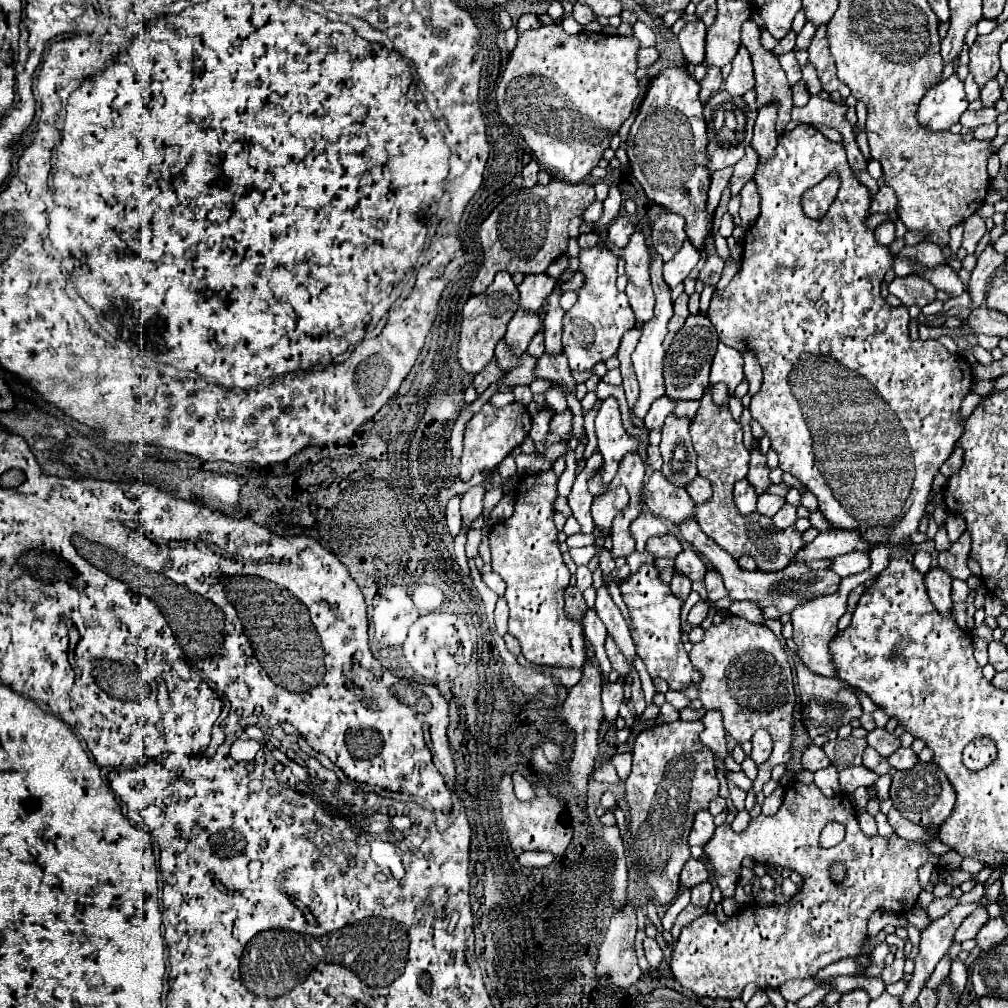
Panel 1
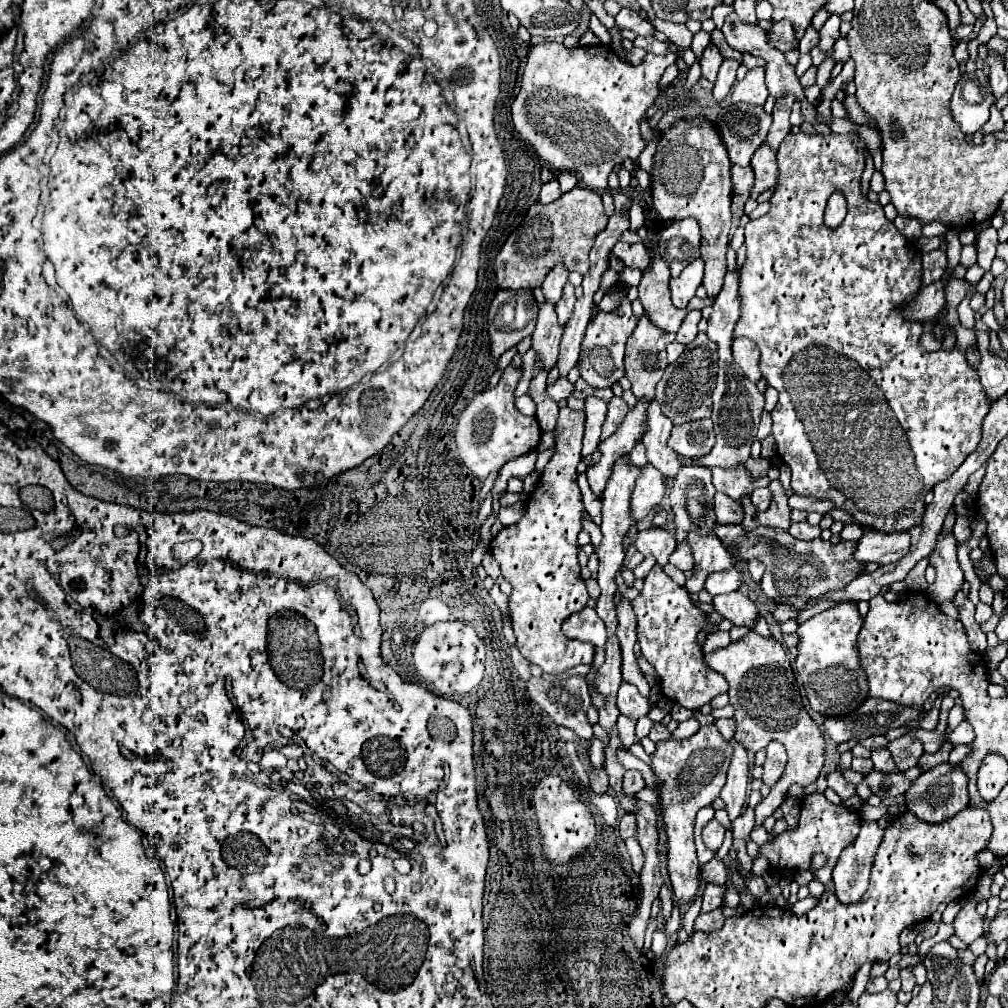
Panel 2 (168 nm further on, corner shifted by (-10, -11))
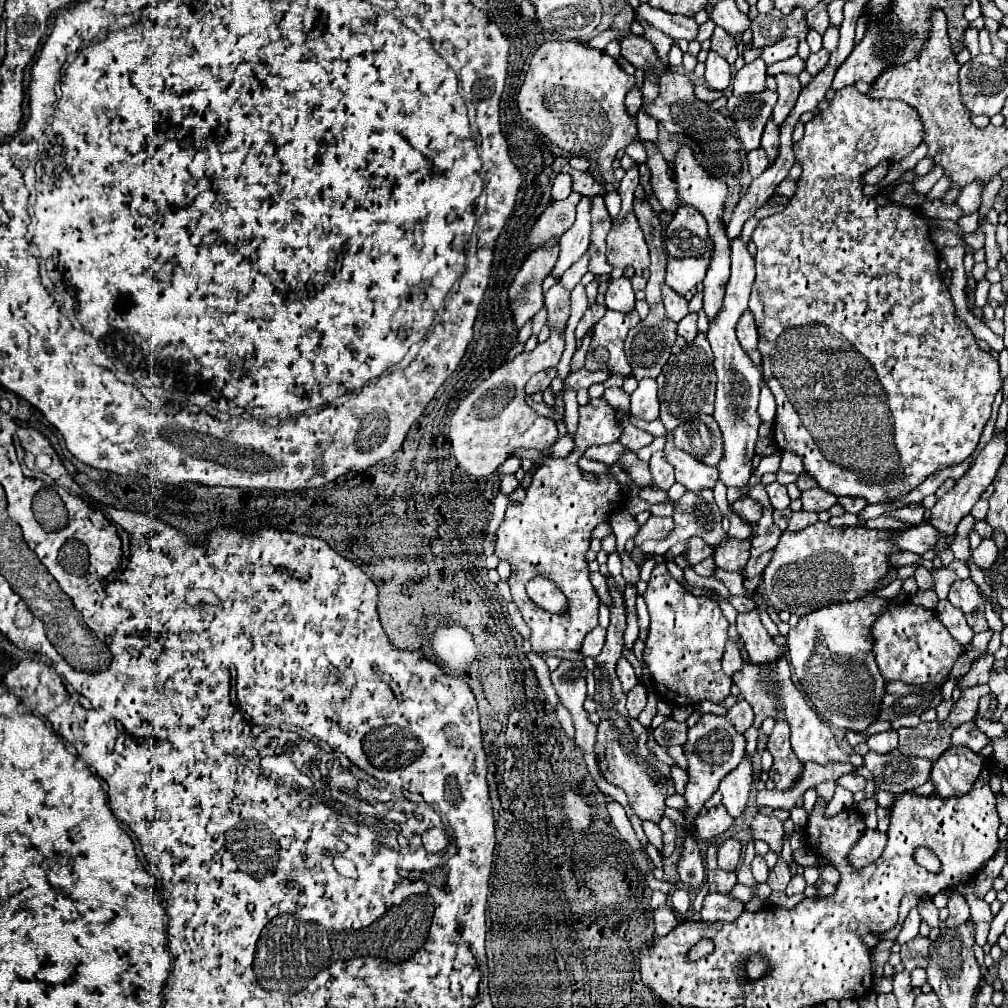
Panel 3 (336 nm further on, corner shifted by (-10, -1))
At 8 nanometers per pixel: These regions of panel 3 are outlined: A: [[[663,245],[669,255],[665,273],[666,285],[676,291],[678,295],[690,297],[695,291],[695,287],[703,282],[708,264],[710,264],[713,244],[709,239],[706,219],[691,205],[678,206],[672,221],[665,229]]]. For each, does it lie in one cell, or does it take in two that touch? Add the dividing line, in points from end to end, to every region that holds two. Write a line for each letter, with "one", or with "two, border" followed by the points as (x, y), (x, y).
A: two, border (709, 257), (707, 255), (698, 255), (681, 259), (669, 258)

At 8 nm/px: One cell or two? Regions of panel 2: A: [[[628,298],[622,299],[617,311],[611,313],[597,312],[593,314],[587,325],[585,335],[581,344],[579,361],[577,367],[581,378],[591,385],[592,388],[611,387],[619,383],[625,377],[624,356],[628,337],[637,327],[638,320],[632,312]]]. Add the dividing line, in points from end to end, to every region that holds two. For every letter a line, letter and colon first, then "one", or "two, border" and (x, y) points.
A: one

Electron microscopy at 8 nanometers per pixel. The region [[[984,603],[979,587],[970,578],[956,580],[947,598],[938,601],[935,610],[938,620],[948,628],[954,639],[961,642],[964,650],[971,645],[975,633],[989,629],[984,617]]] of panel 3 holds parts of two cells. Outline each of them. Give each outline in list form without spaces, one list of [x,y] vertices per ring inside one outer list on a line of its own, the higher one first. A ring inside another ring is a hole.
[[[970,578],[956,580],[948,593],[948,601],[962,610],[968,626],[975,633],[982,633],[989,629],[984,617],[985,601],[981,598],[979,587]]]
[[[946,598],[938,601],[935,613],[936,616],[938,616],[938,620],[948,628],[950,635],[953,635],[954,639],[961,642],[963,649],[967,650],[971,645],[975,631],[972,631],[968,626],[962,610],[954,607],[954,605],[948,601],[948,598]]]

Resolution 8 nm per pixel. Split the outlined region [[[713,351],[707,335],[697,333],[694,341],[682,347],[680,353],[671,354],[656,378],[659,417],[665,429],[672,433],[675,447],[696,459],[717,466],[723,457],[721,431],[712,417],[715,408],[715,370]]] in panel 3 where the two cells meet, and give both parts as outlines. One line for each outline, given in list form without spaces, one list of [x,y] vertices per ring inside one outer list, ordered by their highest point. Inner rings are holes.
[[[697,333],[694,341],[682,347],[680,353],[671,354],[665,365],[662,366],[661,373],[656,378],[657,397],[659,400],[659,417],[668,432],[676,429],[678,425],[686,423],[686,420],[692,420],[701,414],[712,415],[715,408],[715,370],[713,365],[713,351],[708,341],[707,335]]]
[[[701,414],[671,431],[675,447],[693,455],[696,459],[717,466],[723,457],[721,431],[712,415]]]

